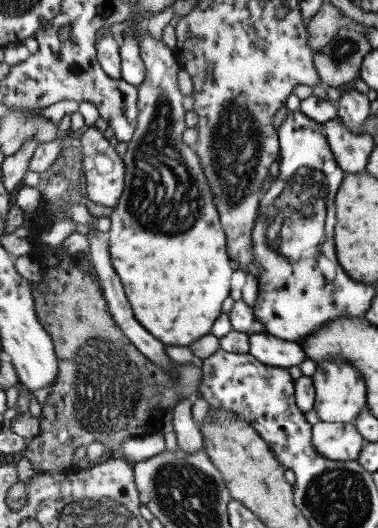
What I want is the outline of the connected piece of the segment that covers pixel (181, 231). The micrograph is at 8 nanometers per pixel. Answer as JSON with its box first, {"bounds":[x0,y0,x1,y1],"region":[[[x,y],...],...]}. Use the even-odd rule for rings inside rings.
{"bounds":[107,25,236,347],"region":[[[145,25],[137,27],[135,29],[135,36],[141,40],[139,46],[141,46],[141,56],[146,64],[147,75],[145,82],[138,87],[139,90],[139,126],[137,126],[137,132],[135,136],[131,138],[128,143],[127,151],[124,154],[125,165],[127,165],[127,185],[124,190],[124,196],[120,200],[120,203],[114,208],[111,213],[111,230],[107,233],[110,237],[109,251],[111,251],[111,259],[113,259],[113,266],[115,271],[123,284],[125,284],[125,290],[127,290],[127,296],[131,300],[131,306],[135,308],[135,316],[137,320],[151,332],[155,334],[158,340],[161,340],[165,345],[177,346],[177,347],[189,347],[193,342],[197,342],[201,338],[204,338],[211,332],[215,320],[221,316],[223,312],[223,302],[227,298],[232,297],[232,282],[234,275],[236,274],[235,265],[232,262],[232,257],[229,254],[229,248],[227,246],[228,238],[225,236],[225,230],[221,226],[221,220],[219,220],[219,212],[215,208],[215,202],[213,202],[213,192],[211,192],[211,186],[207,182],[207,176],[205,176],[205,168],[199,160],[199,154],[194,146],[185,144],[184,134],[187,130],[185,125],[185,108],[183,108],[183,98],[185,95],[181,94],[179,90],[179,72],[184,70],[179,58],[175,53],[175,49],[169,48],[163,40],[155,40],[151,36],[151,32],[145,29]]]}

